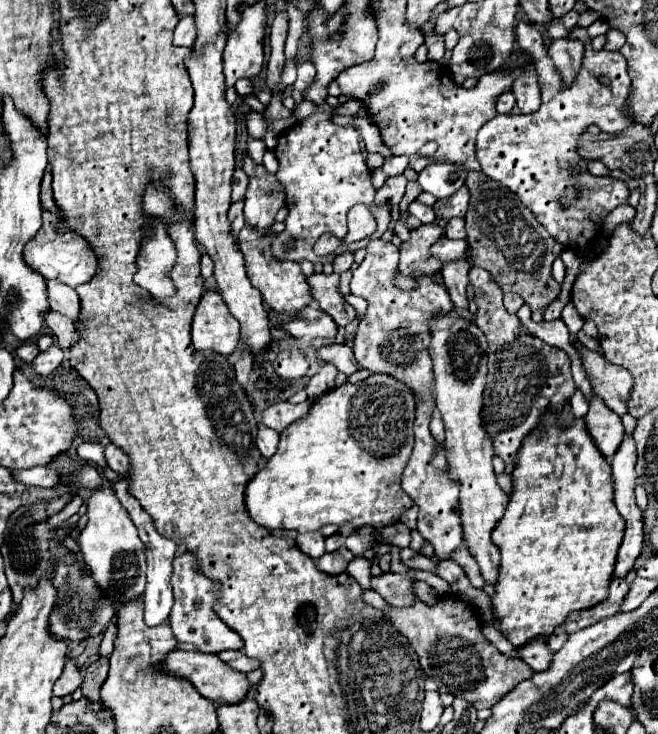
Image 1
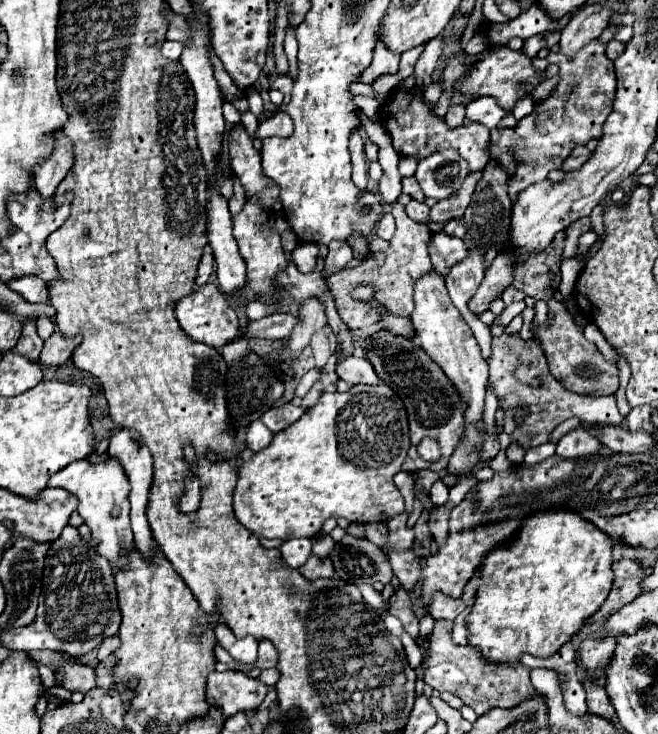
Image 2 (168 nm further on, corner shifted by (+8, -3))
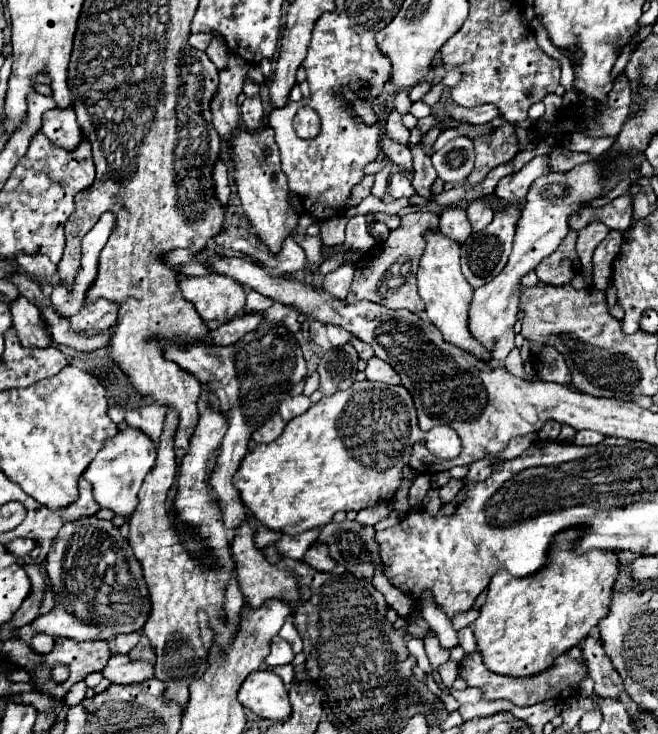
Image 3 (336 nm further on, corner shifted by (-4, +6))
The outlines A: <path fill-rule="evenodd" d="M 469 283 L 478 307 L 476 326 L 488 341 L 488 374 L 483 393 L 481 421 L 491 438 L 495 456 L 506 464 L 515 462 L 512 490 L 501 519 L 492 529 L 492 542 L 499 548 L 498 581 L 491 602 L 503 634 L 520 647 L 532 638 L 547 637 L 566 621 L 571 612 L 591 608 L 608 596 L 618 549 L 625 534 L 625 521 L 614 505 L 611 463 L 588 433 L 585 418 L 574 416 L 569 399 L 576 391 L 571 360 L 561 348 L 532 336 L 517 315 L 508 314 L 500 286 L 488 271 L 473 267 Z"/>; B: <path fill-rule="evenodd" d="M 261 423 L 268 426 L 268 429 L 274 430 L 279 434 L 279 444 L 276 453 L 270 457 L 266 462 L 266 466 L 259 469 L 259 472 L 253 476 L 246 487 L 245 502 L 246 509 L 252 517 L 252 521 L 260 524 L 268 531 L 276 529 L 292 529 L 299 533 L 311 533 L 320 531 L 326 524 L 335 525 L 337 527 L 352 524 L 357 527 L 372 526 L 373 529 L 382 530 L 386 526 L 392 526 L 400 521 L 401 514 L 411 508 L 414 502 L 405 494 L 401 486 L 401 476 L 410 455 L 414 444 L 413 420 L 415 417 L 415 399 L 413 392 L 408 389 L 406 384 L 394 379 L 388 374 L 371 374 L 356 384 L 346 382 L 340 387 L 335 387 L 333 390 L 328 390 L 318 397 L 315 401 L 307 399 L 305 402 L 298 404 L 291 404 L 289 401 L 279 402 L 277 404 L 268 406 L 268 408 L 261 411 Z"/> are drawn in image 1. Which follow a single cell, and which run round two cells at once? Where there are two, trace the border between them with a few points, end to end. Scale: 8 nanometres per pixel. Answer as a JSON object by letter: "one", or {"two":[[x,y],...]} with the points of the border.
{"A":{"two":[[568,401],[559,409],[548,408],[539,417],[534,428],[520,443],[515,461]]},"B":{"two":[[313,401],[305,414],[295,420],[279,435]]}}

